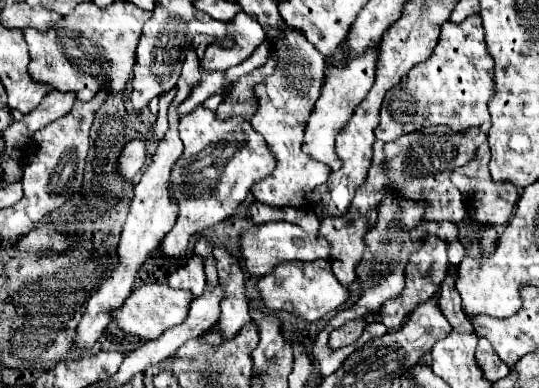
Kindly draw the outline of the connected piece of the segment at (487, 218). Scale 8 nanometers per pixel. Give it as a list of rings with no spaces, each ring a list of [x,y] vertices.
[[[486,141],[476,150],[476,159],[472,163],[466,163],[458,171],[454,171],[452,183],[462,191],[464,205],[470,209],[470,215],[472,215],[474,221],[480,221],[480,225],[484,225],[484,223],[504,225],[512,217],[512,209],[518,201],[518,193],[516,193],[516,187],[510,181],[498,183],[498,181],[490,179],[490,171],[488,171],[490,158],[490,148]]]

